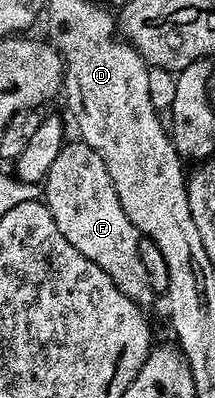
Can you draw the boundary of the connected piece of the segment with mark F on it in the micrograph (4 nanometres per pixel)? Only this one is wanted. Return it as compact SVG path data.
M70 141L63 152L59 152L59 160L55 160L43 183L43 201L49 207L55 224L59 224L59 232L67 236L71 248L83 252L91 264L99 264L99 268L111 276L119 292L138 306L149 308L155 301L155 295L139 256L143 236L135 224L131 224L131 216L123 212L119 192L115 192L111 172L107 172L107 164L103 164L103 156L99 156L99 152L85 142Z

